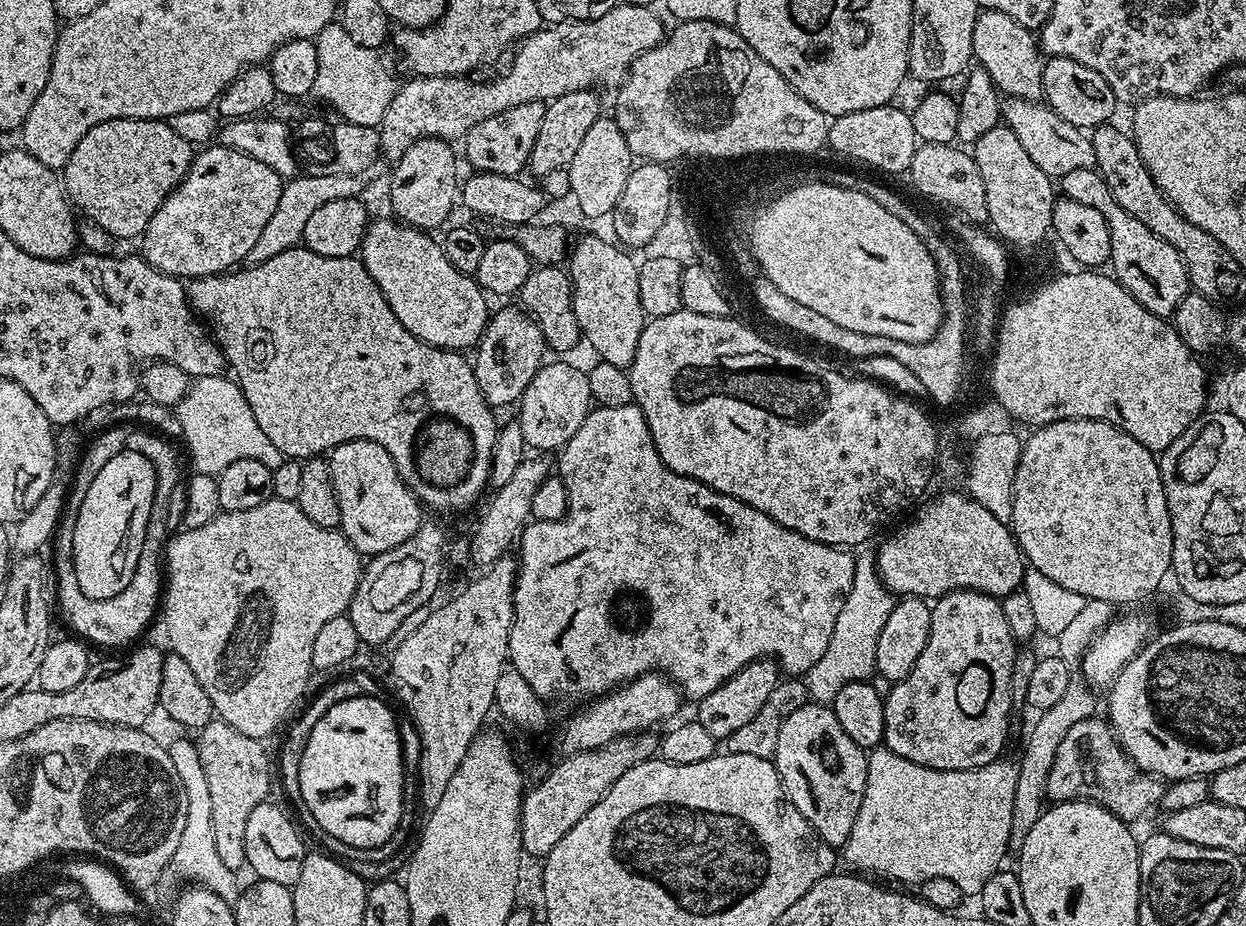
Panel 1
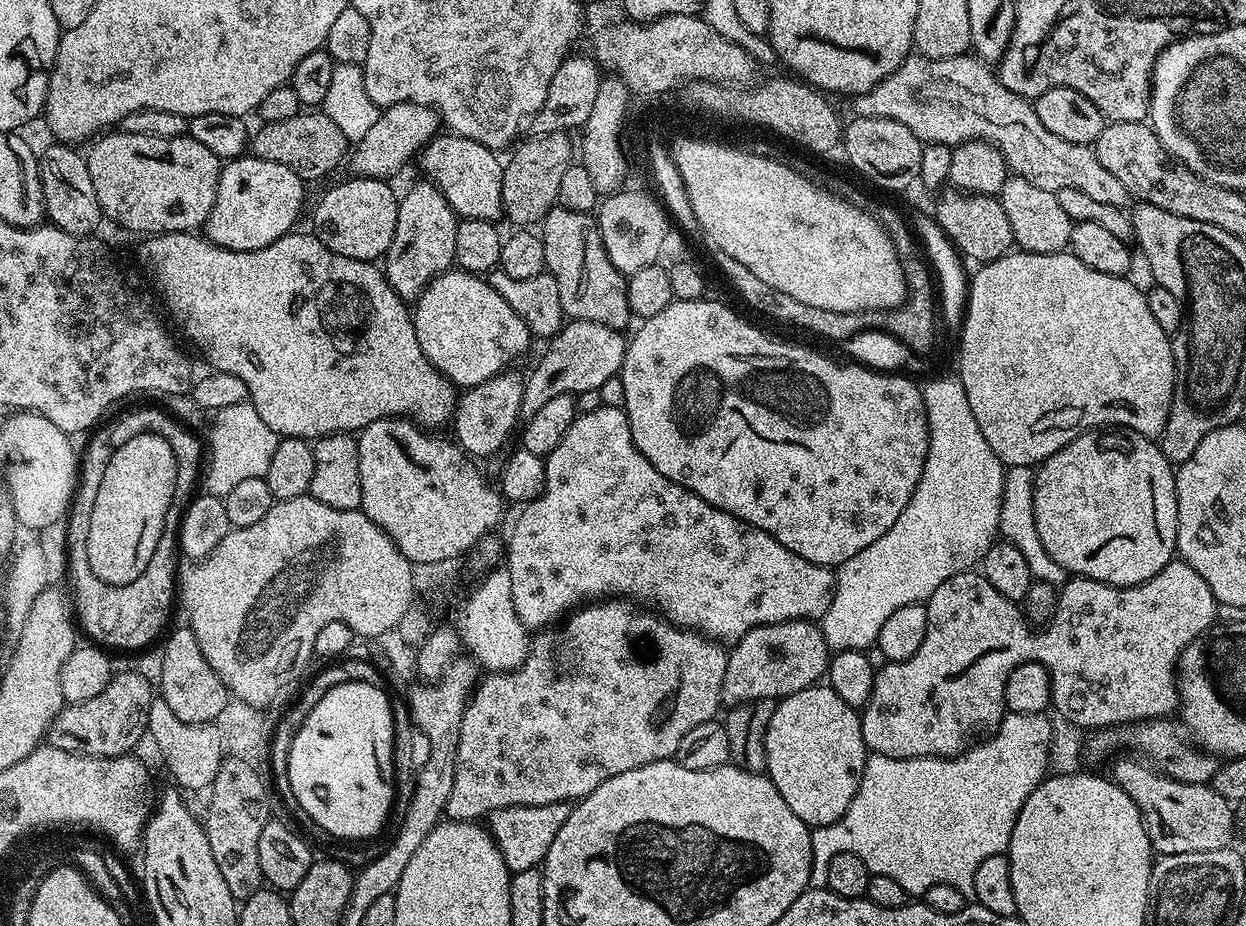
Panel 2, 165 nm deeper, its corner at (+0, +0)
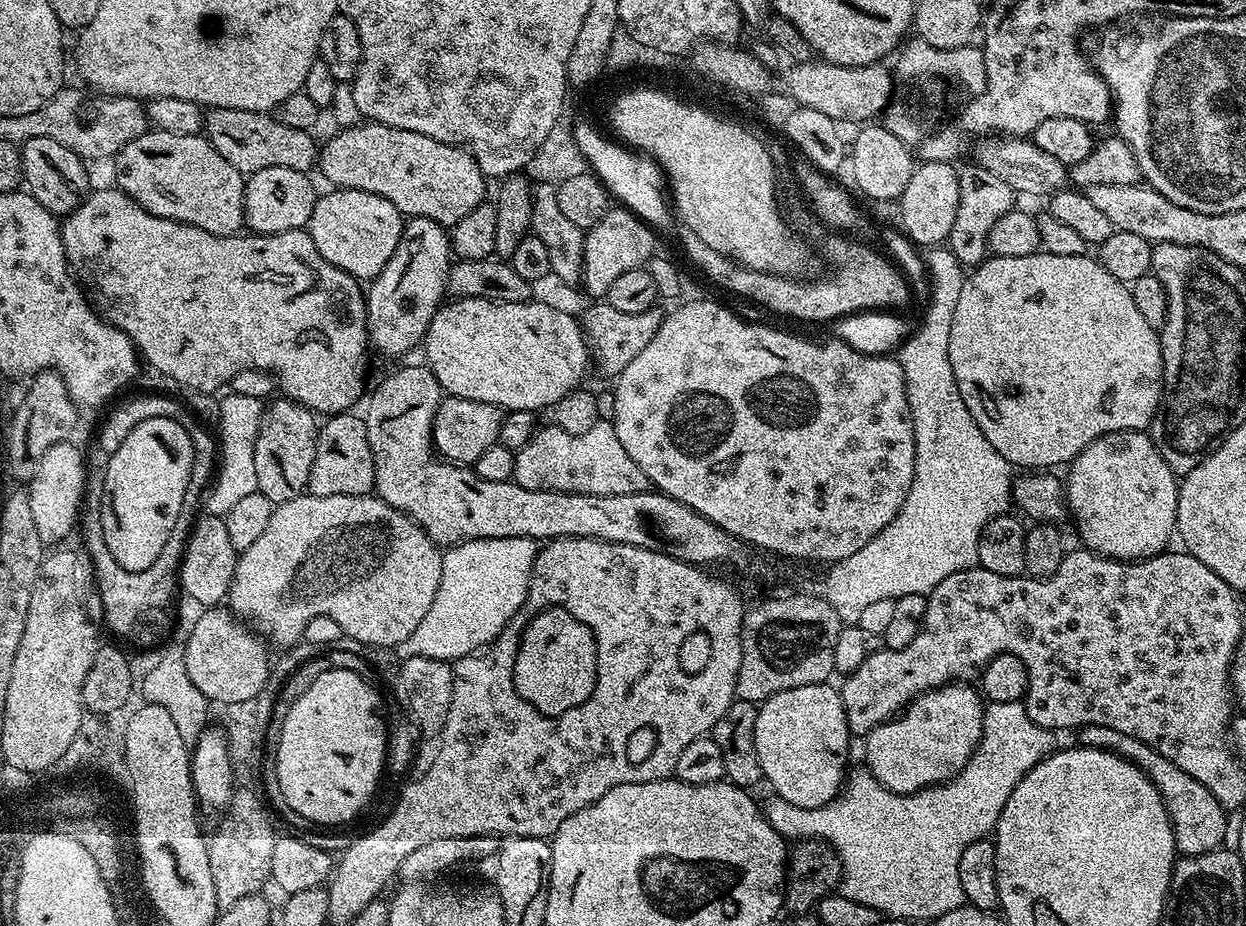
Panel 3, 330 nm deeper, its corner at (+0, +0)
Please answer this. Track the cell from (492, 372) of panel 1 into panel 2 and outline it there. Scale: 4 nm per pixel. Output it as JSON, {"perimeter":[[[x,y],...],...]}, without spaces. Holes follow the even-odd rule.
{"perimeter":[[[505,370],[494,378],[482,382],[476,388],[469,388],[457,399],[454,409],[456,424],[455,443],[459,444],[469,457],[492,456],[511,436],[520,420],[524,376],[521,373]]]}

